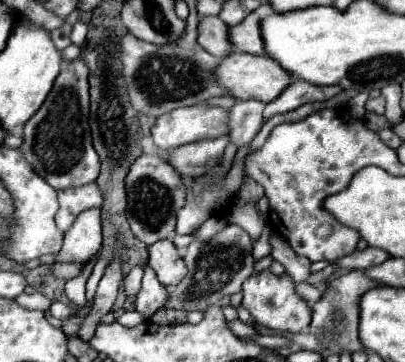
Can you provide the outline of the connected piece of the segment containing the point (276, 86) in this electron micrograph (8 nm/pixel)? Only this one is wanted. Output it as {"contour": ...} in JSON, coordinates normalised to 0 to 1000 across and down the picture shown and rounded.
{"contour":[[[575,144],[560,160],[546,166],[546,177],[531,193],[536,227],[565,249],[565,260],[585,276],[644,276],[644,282],[674,282],[714,232],[719,210],[709,193],[689,182],[689,171],[669,171],[659,155],[620,155],[600,144]]]}

